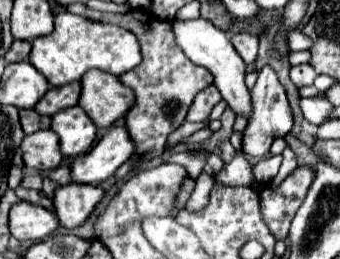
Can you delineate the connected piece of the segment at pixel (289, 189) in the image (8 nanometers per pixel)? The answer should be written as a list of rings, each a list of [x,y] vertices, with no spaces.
[[[302,165],[296,167],[292,175],[288,175],[276,189],[272,189],[272,183],[262,185],[260,213],[276,241],[286,241],[290,221],[300,209],[312,181],[314,181],[314,169]]]

